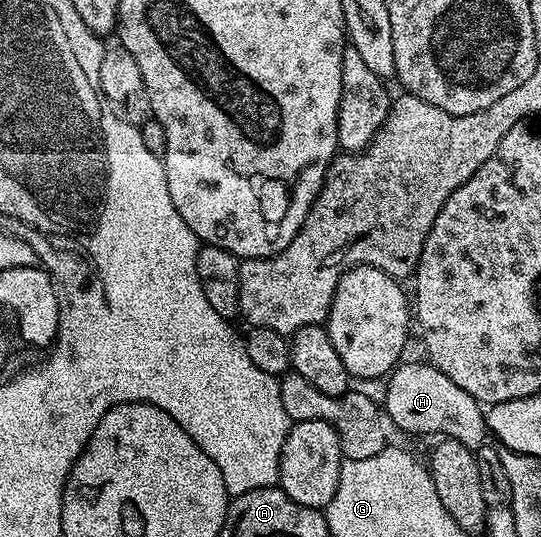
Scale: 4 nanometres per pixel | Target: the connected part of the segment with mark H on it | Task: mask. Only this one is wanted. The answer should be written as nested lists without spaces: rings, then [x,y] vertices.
[[[403,362],[389,374],[382,405],[389,422],[406,433],[450,437],[473,451],[485,444],[488,437],[487,416],[483,406],[469,392],[462,391],[446,378],[435,365]]]

